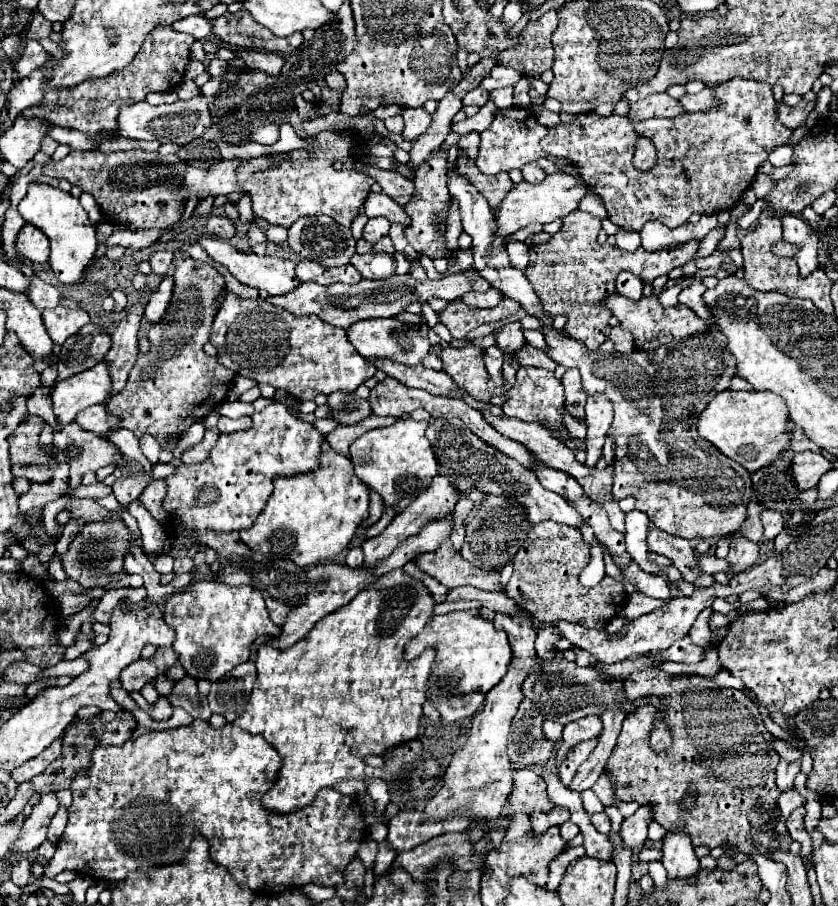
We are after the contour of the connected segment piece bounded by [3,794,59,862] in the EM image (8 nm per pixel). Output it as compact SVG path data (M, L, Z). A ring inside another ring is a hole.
M55 794L41 796L41 802L37 806L33 806L33 814L23 822L19 838L15 840L15 846L11 848L11 854L7 854L7 858L3 858L3 860L9 862L11 856L19 856L19 854L39 848L47 840L47 826L51 822L53 814L57 812L57 808L59 808L59 802L57 802Z

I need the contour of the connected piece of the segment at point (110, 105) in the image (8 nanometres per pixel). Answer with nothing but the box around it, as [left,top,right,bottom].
[27,26,195,142]

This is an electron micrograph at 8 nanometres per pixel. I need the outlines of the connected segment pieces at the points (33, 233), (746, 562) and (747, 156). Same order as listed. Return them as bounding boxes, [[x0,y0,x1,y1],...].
[[15,224,49,264],[727,534,759,578],[541,78,793,232]]

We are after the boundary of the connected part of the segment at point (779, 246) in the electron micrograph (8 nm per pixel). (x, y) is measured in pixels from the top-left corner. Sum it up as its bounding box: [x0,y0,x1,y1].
[773,240,799,258]

